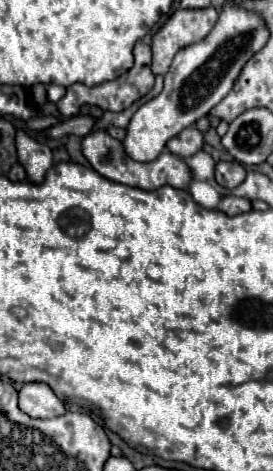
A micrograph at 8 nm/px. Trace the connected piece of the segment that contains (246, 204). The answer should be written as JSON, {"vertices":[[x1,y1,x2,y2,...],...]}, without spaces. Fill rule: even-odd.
{"vertices":[[224,196,216,206,216,210,224,212,226,216,238,216,242,212,250,212,250,208,252,208,250,200,238,198,238,196]]}

